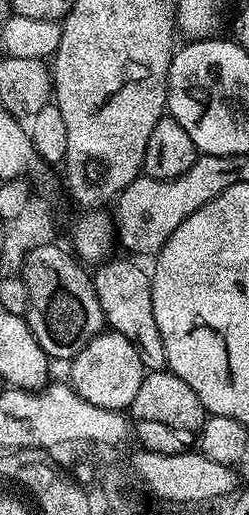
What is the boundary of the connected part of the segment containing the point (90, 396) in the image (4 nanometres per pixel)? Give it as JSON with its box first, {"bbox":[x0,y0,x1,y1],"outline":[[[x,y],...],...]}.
{"bbox":[69,329,145,412],"outline":[[[107,329],[93,337],[81,353],[70,360],[71,376],[69,382],[72,390],[89,405],[101,409],[113,409],[126,412],[130,408],[133,397],[137,397],[137,389],[141,389],[145,369],[141,365],[141,357],[137,357],[137,349],[121,333]]]}

